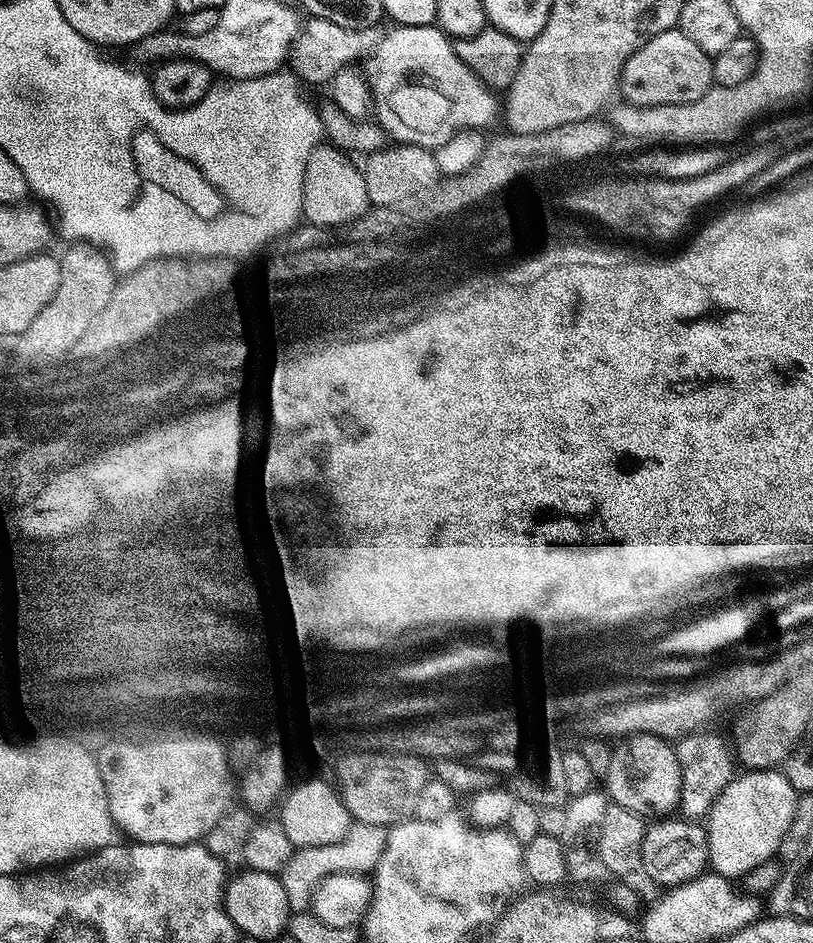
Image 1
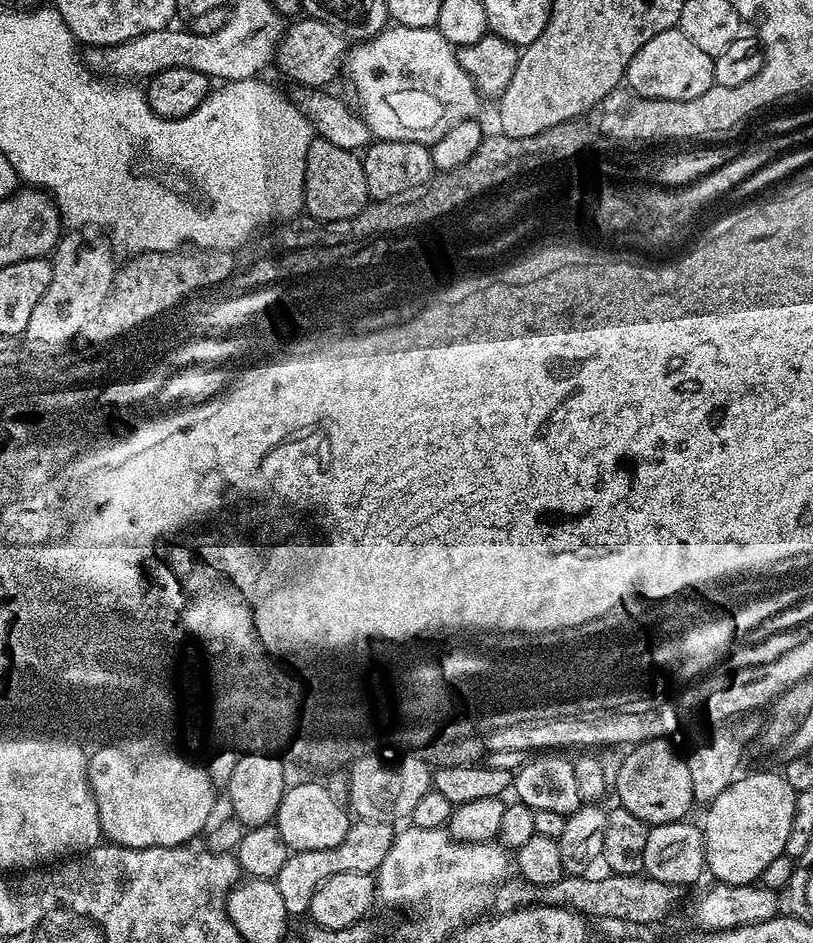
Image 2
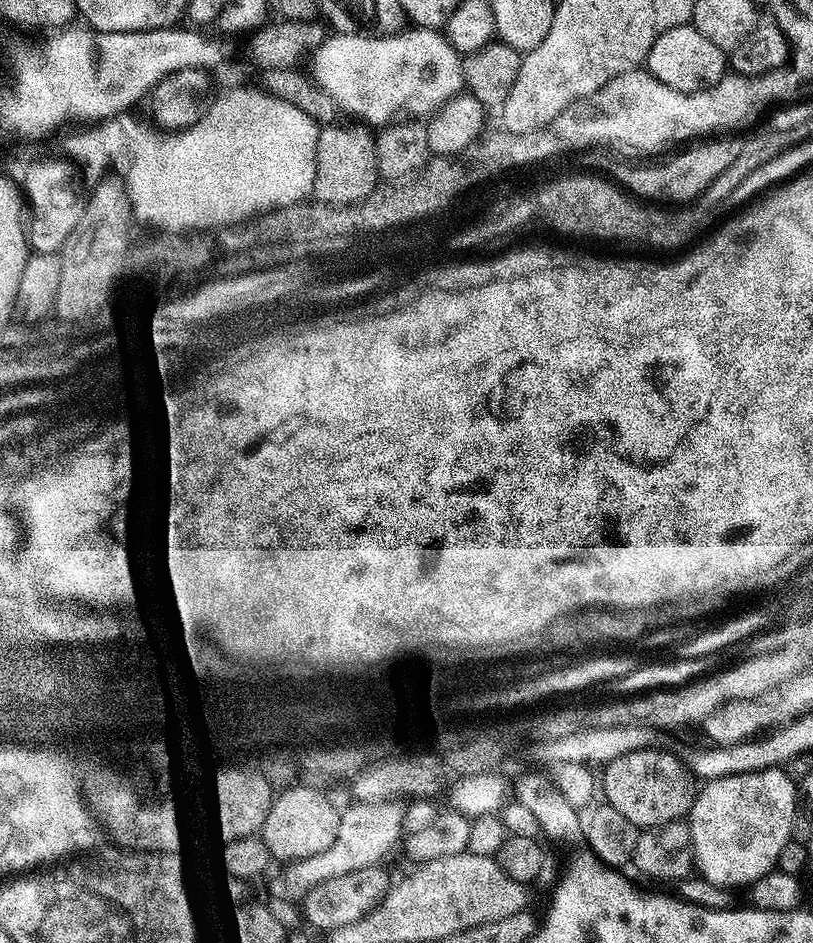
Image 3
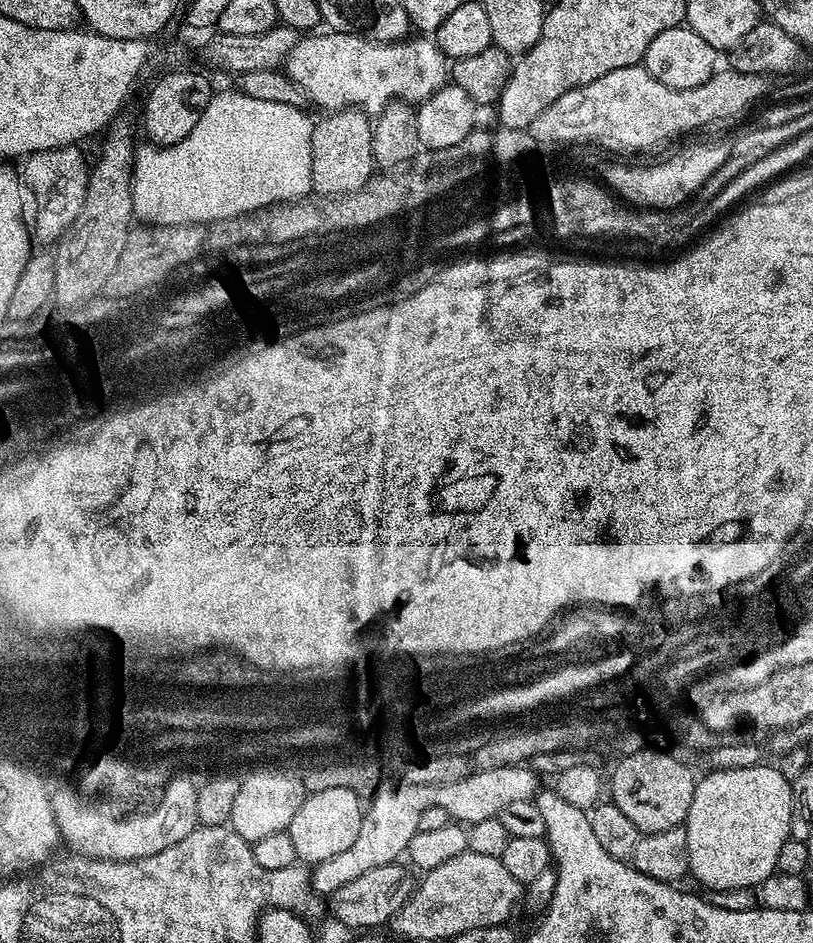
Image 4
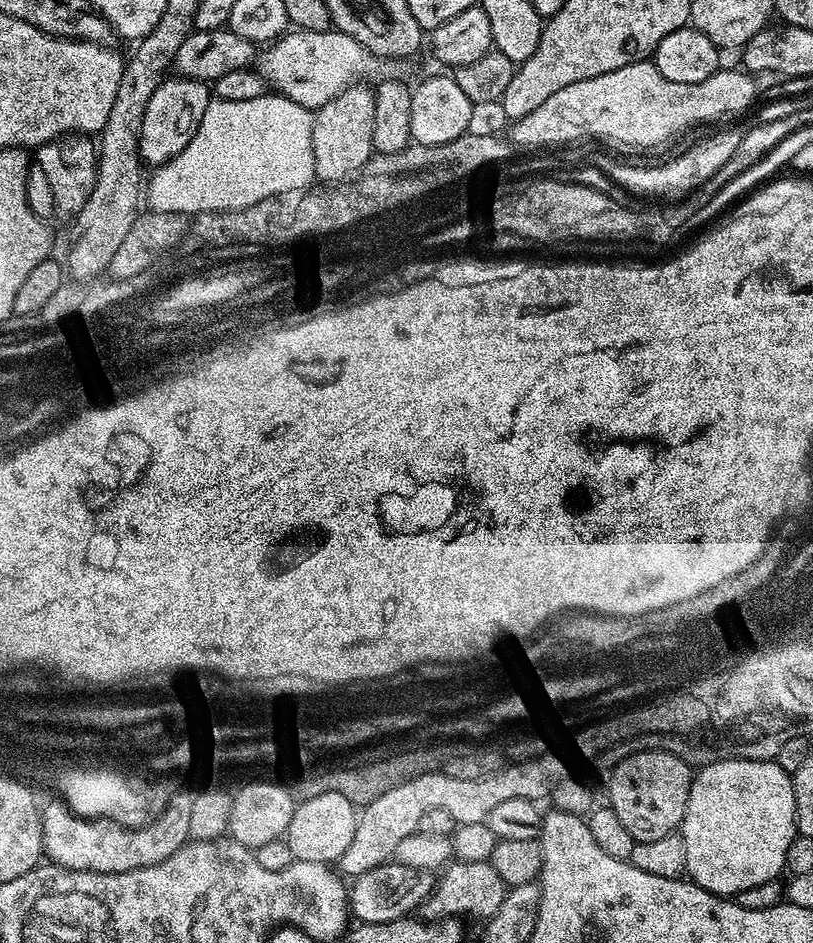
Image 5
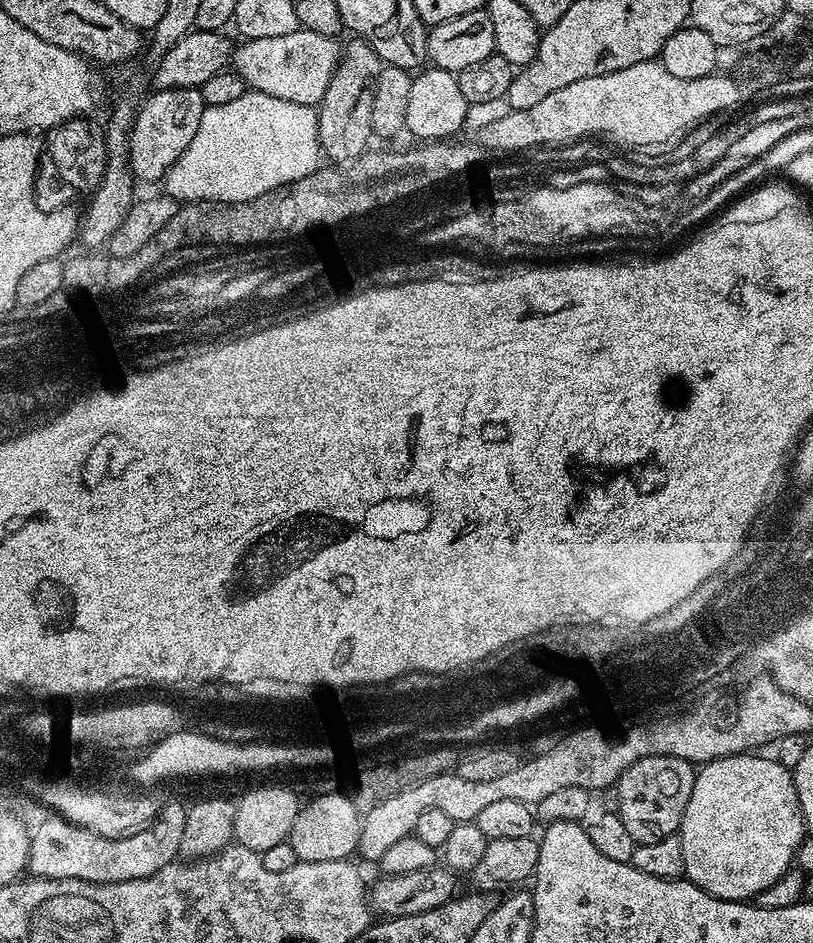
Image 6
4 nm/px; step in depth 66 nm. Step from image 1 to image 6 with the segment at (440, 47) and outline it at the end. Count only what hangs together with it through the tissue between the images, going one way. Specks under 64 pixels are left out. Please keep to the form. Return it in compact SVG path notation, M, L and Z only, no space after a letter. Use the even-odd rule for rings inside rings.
M303 30L276 38L245 39L235 45L230 64L251 91L316 106L326 94L326 86L330 86L330 78L340 62L342 49L336 43L333 37Z

